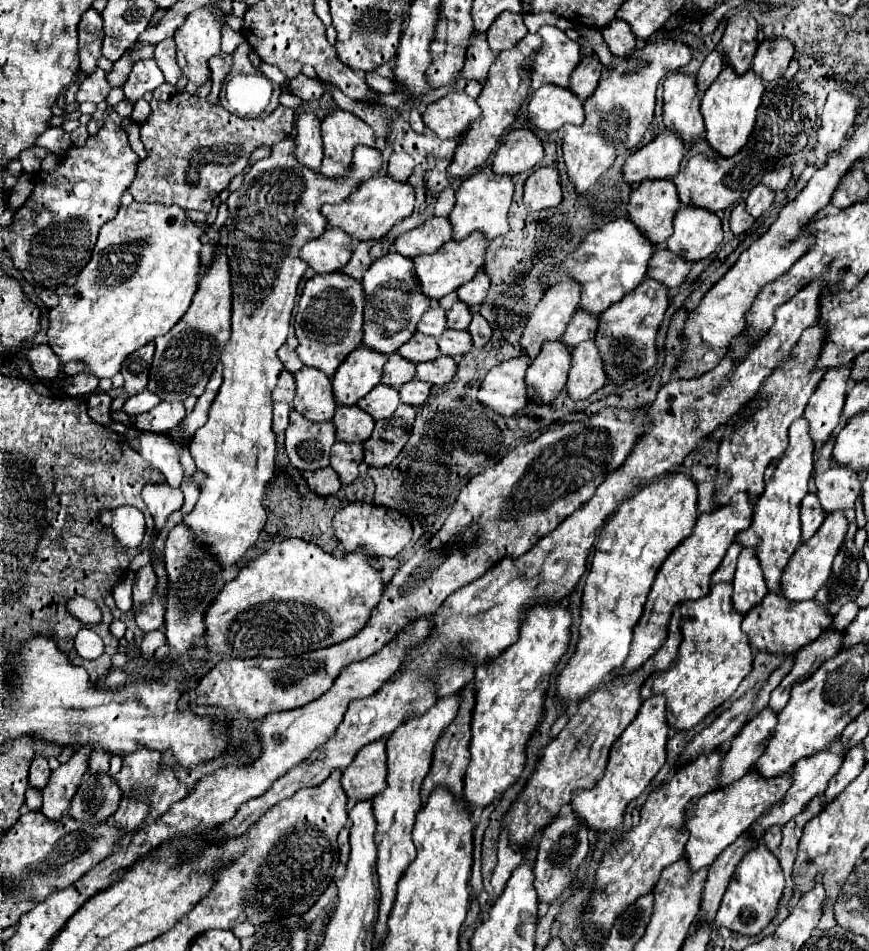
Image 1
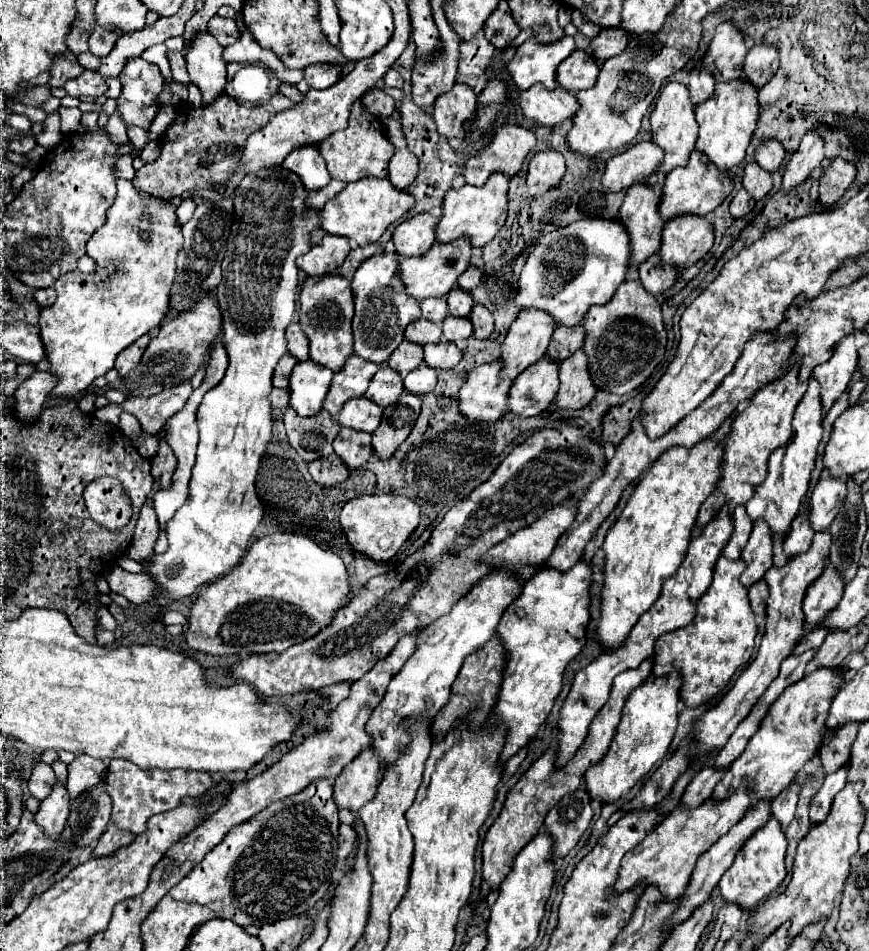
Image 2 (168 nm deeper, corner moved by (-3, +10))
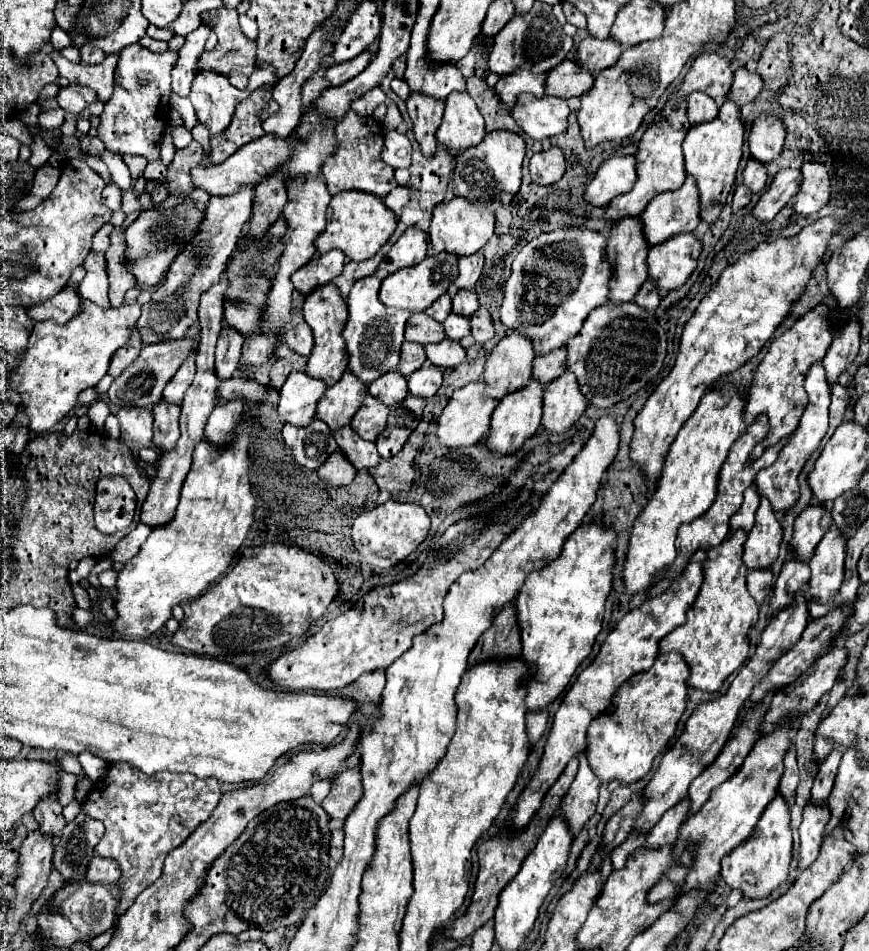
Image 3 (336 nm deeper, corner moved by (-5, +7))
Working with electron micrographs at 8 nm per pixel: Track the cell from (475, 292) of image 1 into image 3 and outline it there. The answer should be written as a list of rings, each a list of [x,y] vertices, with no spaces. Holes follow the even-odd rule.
[[[475,253],[475,255],[469,255],[469,257],[459,257],[459,275],[453,281],[455,287],[473,289],[475,283],[479,281],[479,277],[481,277],[483,263],[485,263],[485,259],[483,259],[481,253]]]

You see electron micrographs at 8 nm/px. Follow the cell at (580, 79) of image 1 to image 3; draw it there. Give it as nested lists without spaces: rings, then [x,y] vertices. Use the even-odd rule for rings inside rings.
[[[563,61],[555,69],[547,73],[545,81],[545,95],[555,95],[561,99],[581,97],[593,85],[593,77],[587,69],[583,69],[577,61]]]

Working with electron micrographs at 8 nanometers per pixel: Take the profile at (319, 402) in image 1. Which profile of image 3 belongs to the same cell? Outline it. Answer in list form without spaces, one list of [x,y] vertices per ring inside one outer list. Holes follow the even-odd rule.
[[[291,373],[279,391],[279,417],[295,427],[307,427],[315,419],[315,407],[325,389],[327,385],[307,373]]]

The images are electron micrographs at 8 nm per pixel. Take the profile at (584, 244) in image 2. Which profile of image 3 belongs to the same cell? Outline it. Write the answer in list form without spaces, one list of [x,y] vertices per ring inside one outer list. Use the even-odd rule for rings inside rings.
[[[555,229],[555,231],[551,231],[551,233],[541,233],[539,237],[531,239],[531,241],[525,243],[525,245],[521,247],[521,251],[515,255],[513,267],[511,267],[511,277],[509,277],[509,281],[505,283],[505,297],[503,297],[503,303],[501,303],[499,313],[501,313],[501,323],[503,323],[505,327],[509,327],[509,329],[521,333],[523,337],[531,339],[535,357],[537,357],[537,355],[545,355],[545,353],[549,353],[549,351],[555,351],[555,349],[563,347],[563,345],[567,343],[567,339],[571,339],[571,337],[575,337],[575,335],[579,333],[579,329],[581,329],[585,317],[587,317],[595,307],[607,303],[607,293],[609,293],[607,281],[611,279],[611,265],[607,265],[605,247],[607,247],[607,239],[605,239],[603,235],[599,235],[597,231],[583,231],[583,229]]]

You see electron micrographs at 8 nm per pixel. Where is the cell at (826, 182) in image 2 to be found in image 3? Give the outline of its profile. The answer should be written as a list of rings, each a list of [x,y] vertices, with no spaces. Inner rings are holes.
[[[803,163],[801,165],[801,185],[797,195],[793,197],[793,209],[807,217],[827,205],[831,197],[831,185],[827,177],[825,165],[819,163]]]

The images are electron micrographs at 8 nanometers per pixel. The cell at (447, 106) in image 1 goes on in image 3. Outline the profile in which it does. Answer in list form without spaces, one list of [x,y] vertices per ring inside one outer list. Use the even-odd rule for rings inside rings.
[[[451,93],[445,101],[443,123],[437,129],[437,141],[441,147],[457,153],[475,147],[485,137],[485,123],[467,93]]]

